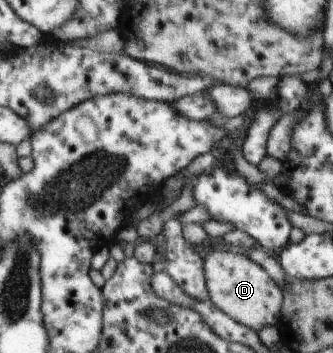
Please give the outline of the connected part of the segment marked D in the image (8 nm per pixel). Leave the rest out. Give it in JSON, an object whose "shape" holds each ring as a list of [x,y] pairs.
{"shape":[[[212,250],[204,259],[204,278],[209,300],[235,322],[248,326],[251,330],[262,330],[264,326],[275,326],[280,320],[283,290],[255,264],[246,254],[233,254],[224,250]]]}

